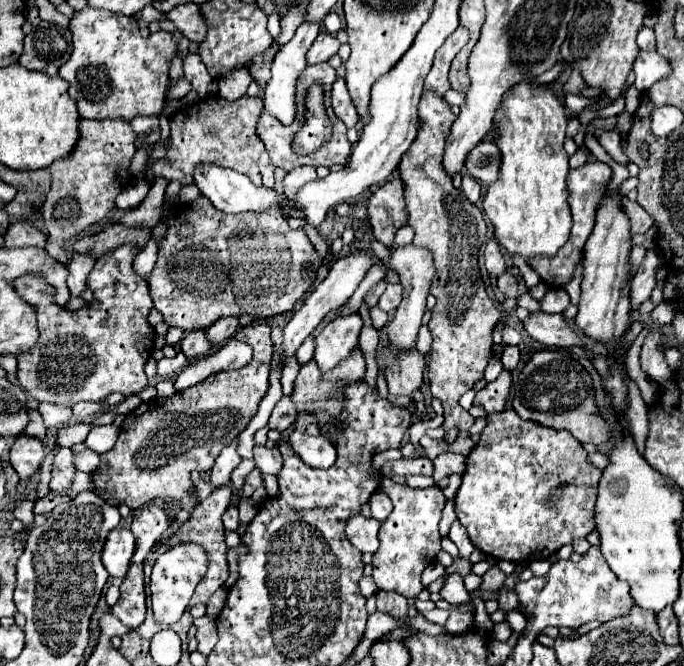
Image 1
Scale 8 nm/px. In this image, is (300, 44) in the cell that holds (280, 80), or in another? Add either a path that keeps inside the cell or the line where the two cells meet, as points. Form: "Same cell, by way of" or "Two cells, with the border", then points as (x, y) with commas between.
Same cell, by way of (282, 59)

